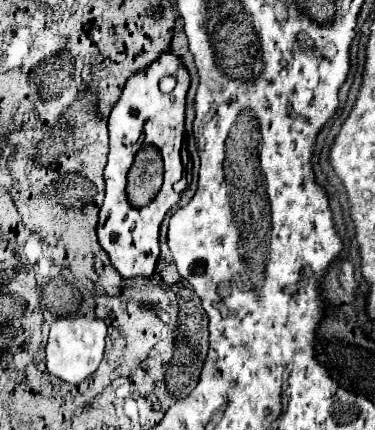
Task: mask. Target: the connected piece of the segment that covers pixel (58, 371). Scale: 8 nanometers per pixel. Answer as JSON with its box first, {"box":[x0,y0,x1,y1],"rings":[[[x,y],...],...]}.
{"box":[46,315,106,385],"rings":[[[80,315],[80,317],[66,317],[54,321],[50,325],[50,335],[46,343],[48,373],[70,385],[84,381],[88,375],[92,375],[98,369],[102,361],[104,339],[106,339],[106,323],[98,317]]]}

